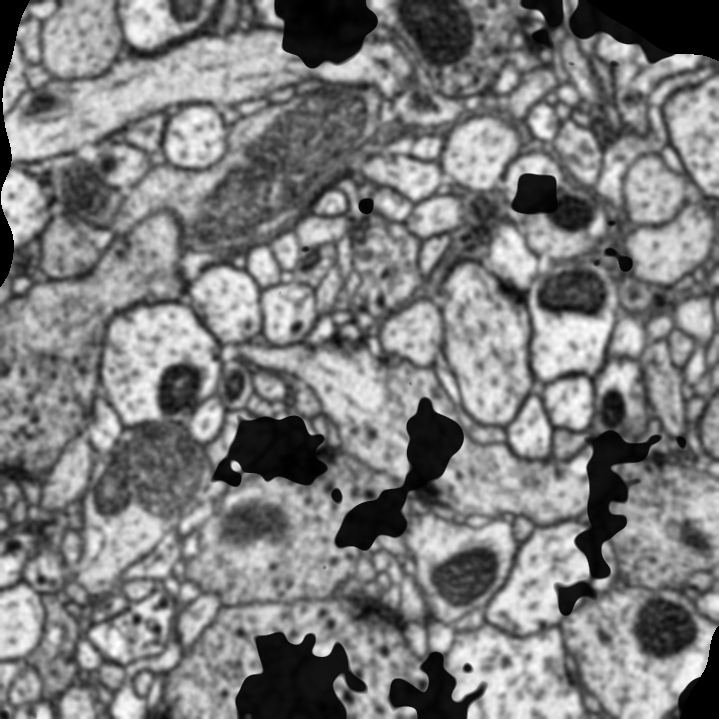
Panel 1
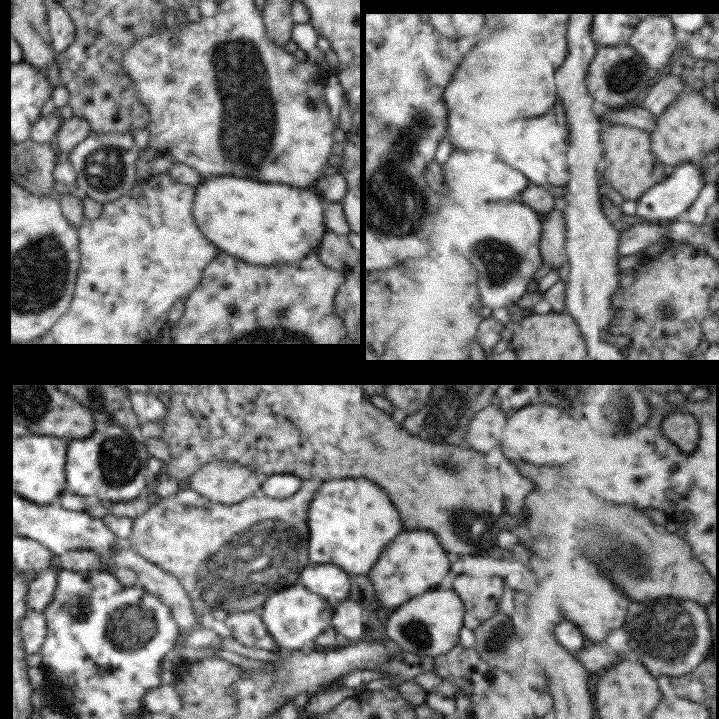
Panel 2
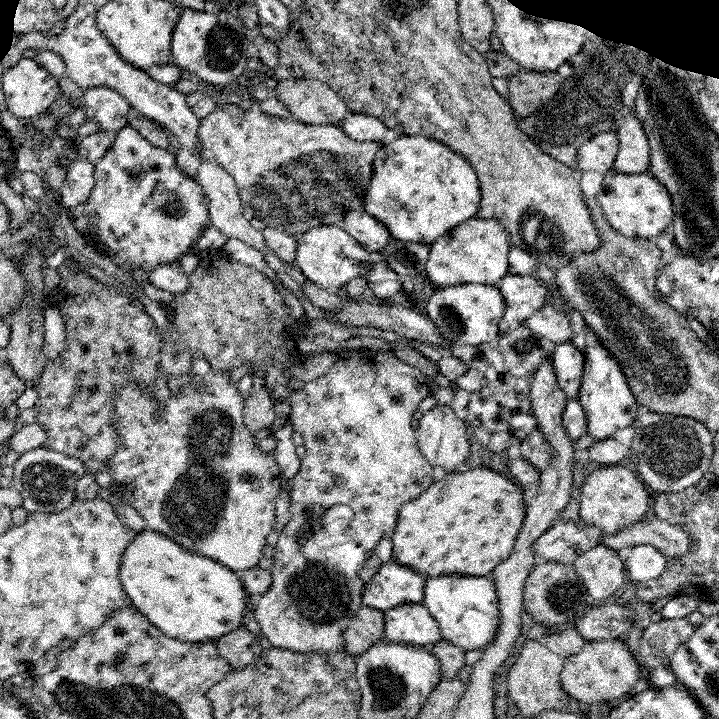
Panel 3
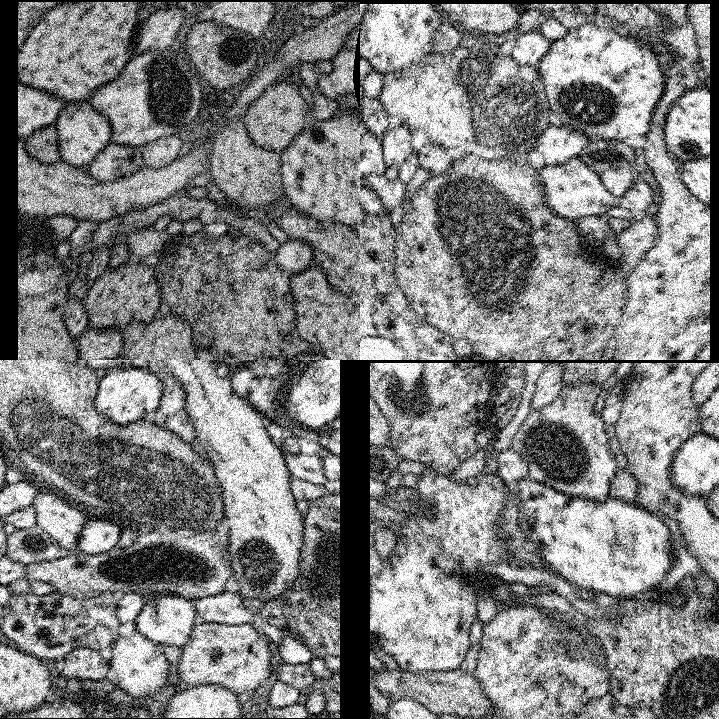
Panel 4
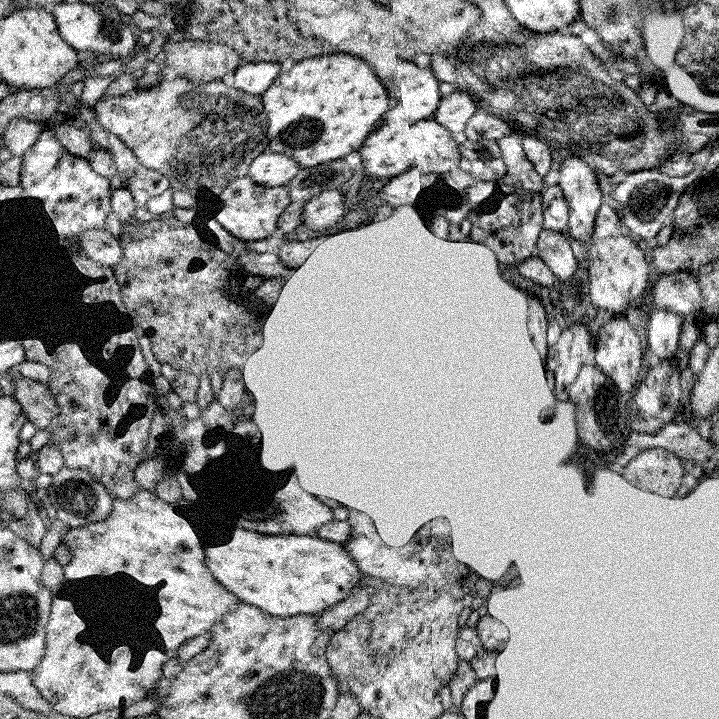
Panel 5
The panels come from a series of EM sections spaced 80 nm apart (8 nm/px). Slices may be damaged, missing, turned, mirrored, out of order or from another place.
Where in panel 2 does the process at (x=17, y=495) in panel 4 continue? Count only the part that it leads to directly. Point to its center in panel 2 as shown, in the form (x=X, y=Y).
(x=481, y=594)

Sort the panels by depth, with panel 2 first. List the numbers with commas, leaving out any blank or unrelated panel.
2, 3, 5, 1, 4

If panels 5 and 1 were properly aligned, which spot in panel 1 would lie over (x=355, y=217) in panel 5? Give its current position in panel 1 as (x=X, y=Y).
(x=282, y=368)

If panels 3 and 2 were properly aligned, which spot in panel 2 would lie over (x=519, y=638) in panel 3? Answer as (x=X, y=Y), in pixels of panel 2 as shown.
(x=600, y=132)

